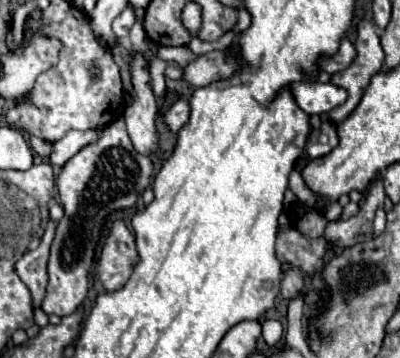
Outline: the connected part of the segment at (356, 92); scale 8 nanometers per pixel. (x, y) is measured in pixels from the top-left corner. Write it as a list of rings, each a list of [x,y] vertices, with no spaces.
[[[360,19],[356,25],[356,59],[340,73],[334,73],[330,77],[332,85],[340,85],[346,89],[348,99],[344,105],[334,107],[328,115],[334,123],[344,121],[354,107],[360,103],[364,89],[368,87],[374,73],[378,73],[384,67],[384,51],[380,45],[380,37],[376,33],[376,27],[372,21]]]

